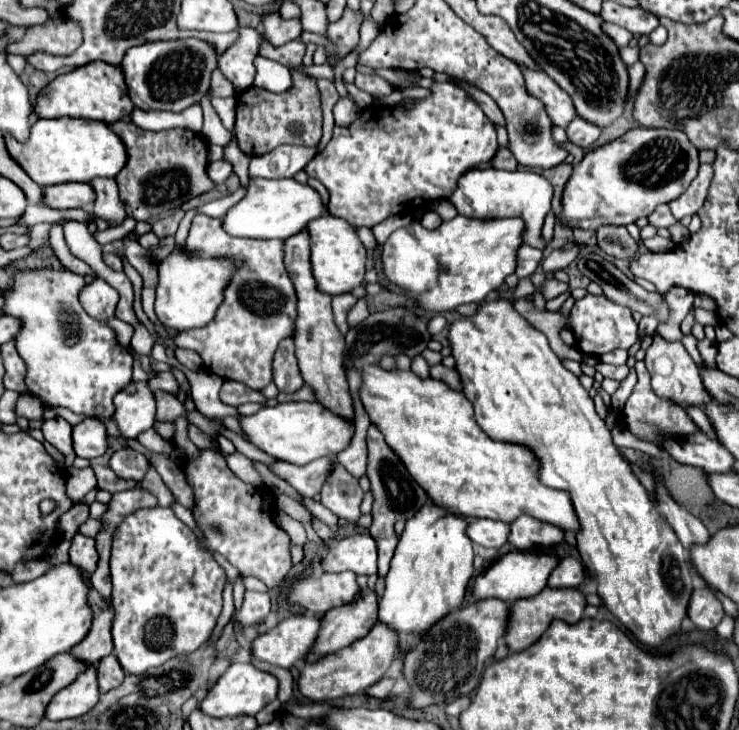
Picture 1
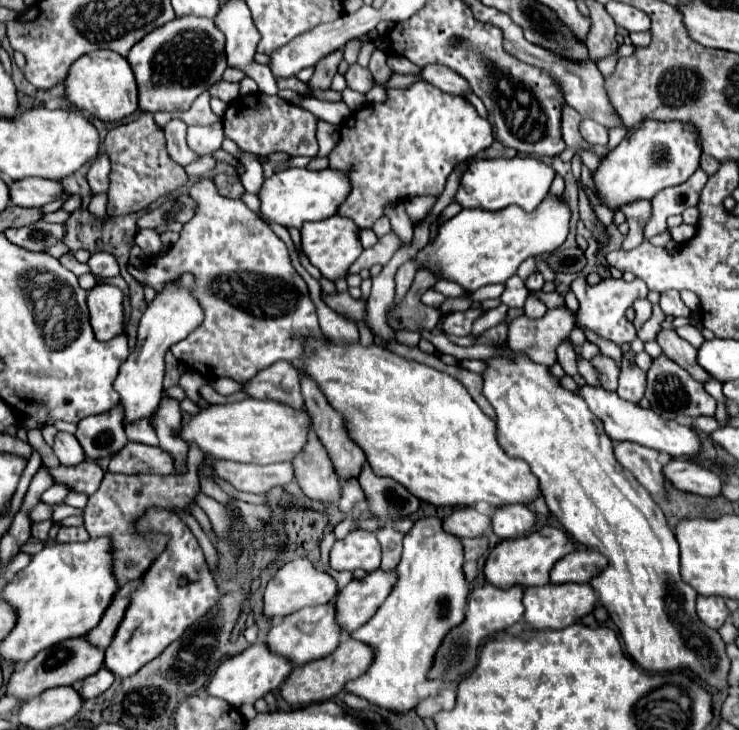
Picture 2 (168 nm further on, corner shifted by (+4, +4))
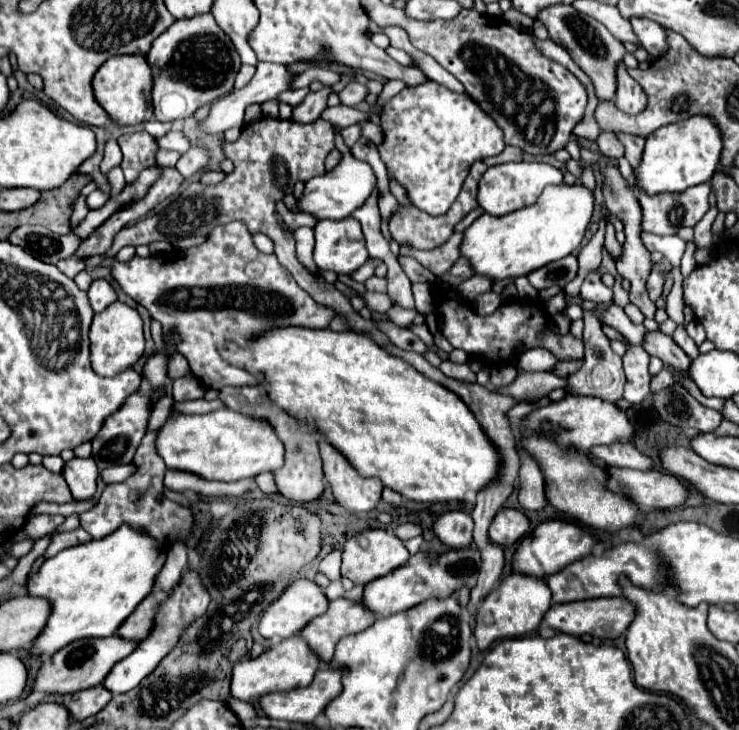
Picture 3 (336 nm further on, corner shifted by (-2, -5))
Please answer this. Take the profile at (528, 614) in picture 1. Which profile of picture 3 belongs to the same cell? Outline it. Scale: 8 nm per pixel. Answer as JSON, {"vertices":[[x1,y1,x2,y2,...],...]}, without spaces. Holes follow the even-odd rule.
{"vertices":[[603,597,603,599,591,599,591,601,551,605,551,609,545,615,545,623,561,633,567,633,567,635,589,633,599,639,617,639,621,633,627,631,633,619,635,619,635,605,625,597]]}

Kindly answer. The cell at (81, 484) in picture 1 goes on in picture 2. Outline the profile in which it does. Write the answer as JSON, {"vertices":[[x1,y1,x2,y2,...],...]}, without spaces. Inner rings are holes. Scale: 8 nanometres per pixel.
{"vertices":[[53,484,49,490,43,492,41,502,45,502,45,504,61,504,71,492,73,492,73,490,65,488,65,484,57,484,57,488,55,488,55,484]]}

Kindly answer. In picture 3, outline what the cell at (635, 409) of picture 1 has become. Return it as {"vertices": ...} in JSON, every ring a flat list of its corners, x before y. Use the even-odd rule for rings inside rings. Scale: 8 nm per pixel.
{"vertices":[[627,343,627,353,623,355,623,369,625,369,625,393,623,397,629,403,641,403,649,391,649,355,643,347]]}

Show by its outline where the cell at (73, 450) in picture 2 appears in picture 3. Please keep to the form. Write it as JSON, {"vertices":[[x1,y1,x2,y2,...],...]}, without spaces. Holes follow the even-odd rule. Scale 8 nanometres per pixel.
{"vertices":[[71,459,65,463,63,469,65,481,69,485,69,491,75,501,89,501,97,491,97,477,99,469,93,463,93,459]]}

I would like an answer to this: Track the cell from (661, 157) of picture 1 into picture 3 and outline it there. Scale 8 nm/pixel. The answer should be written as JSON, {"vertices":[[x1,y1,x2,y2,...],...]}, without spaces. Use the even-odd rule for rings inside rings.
{"vertices":[[695,115,685,121,665,125,647,137,643,161,635,171,637,187,643,187,649,195,655,195,663,191,685,191,687,187,707,183,719,169,721,149,723,137,711,115]]}

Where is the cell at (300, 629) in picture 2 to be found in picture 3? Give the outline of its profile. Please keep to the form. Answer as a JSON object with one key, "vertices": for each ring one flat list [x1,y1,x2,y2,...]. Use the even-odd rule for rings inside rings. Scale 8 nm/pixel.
{"vertices":[[345,597,329,603,329,609,313,619,299,635,319,653,321,661,329,663,335,655,335,645,341,637,359,633,375,623,375,615,363,607,361,601,351,601]]}

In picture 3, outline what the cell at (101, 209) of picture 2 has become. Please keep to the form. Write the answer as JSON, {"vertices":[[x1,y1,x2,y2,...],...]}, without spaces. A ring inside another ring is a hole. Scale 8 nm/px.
{"vertices":[[113,167,109,173,107,173,107,177,109,177,109,183,111,183,111,197,115,195,115,193,119,193,119,191,123,191,123,183,125,183,125,177,123,177,123,171,121,171,121,167]]}

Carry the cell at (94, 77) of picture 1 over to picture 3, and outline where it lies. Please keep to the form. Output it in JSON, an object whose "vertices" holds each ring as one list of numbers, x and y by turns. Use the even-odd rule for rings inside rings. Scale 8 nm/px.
{"vertices":[[119,55,107,59,93,77,93,91,101,107,119,125,139,125,153,119,153,73,145,55]]}

